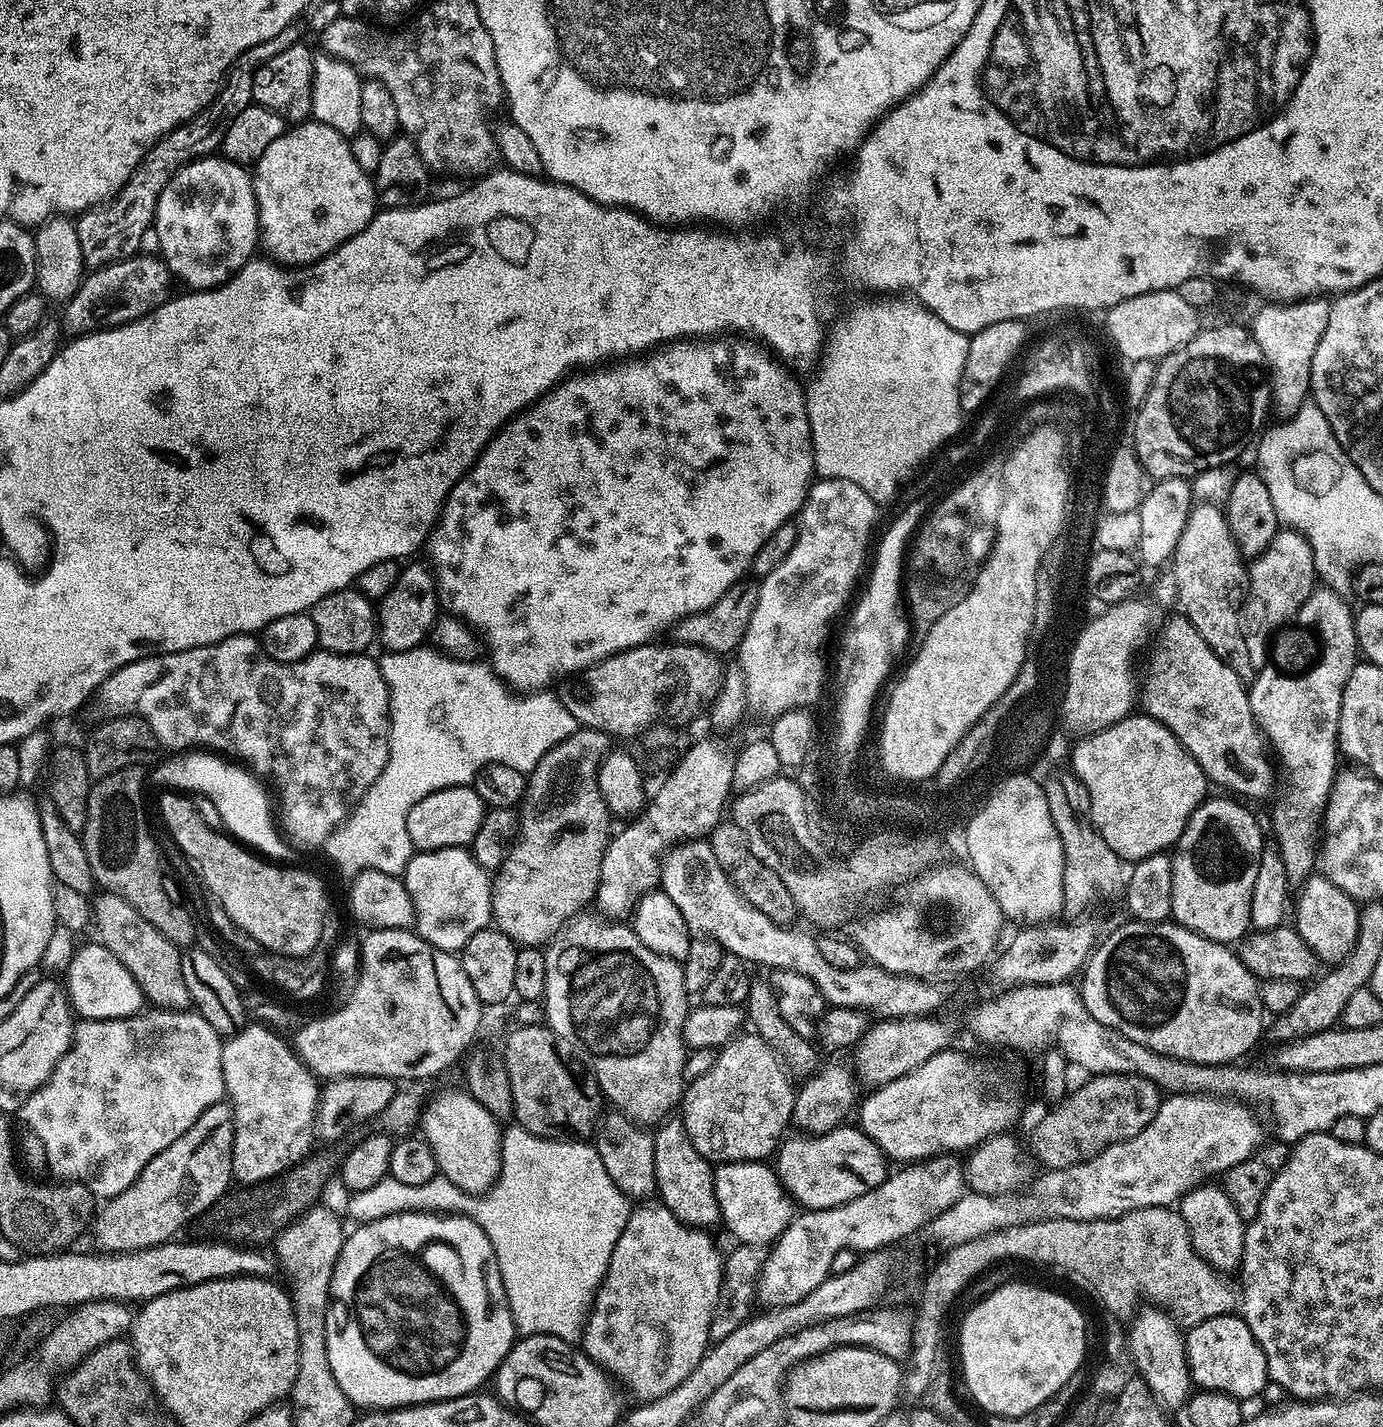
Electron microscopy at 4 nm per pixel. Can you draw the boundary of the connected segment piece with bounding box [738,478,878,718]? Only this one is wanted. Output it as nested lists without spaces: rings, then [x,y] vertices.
[[[820,478],[809,487],[808,497],[798,513],[794,546],[790,554],[786,554],[786,558],[759,581],[758,602],[738,649],[738,663],[746,678],[747,707],[751,711],[775,718],[795,708],[808,708],[819,698],[824,688],[824,643],[828,640],[828,627],[843,610],[844,603],[853,599],[852,587],[860,576],[864,555],[870,552],[868,539],[876,524],[876,511],[876,501],[862,490],[862,486],[854,486],[854,482]]]

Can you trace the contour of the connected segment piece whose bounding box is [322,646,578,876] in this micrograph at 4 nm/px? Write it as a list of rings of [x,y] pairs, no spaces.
[[[421,646],[411,648],[405,652],[388,652],[384,654],[384,657],[379,657],[378,663],[380,673],[386,678],[388,693],[390,694],[390,714],[388,717],[392,719],[392,725],[390,726],[390,738],[388,739],[388,761],[382,770],[382,774],[378,774],[378,778],[369,786],[359,804],[349,812],[347,820],[329,834],[327,842],[322,845],[322,852],[325,852],[342,871],[348,872],[347,874],[355,874],[362,870],[382,870],[382,874],[400,876],[403,873],[404,867],[408,865],[410,858],[414,855],[414,849],[410,842],[410,834],[406,830],[406,818],[414,805],[422,802],[422,798],[426,798],[426,794],[434,794],[443,788],[462,788],[471,785],[480,773],[480,769],[487,766],[487,764],[505,764],[506,766],[514,766],[514,770],[518,770],[519,772],[530,773],[538,766],[540,759],[551,748],[558,746],[558,742],[570,738],[570,734],[576,732],[578,725],[574,714],[570,714],[570,710],[566,710],[566,706],[562,706],[559,695],[552,693],[551,696],[551,691],[548,690],[517,694],[501,680],[500,675],[493,670],[491,663],[488,662],[481,662],[480,660],[456,660],[454,657],[448,656],[445,652],[439,651],[435,647]]]

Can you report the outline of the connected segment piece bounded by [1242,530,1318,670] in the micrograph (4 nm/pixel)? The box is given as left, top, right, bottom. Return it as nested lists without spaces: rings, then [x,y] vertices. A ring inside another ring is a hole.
[[[1277,532],[1264,553],[1251,561],[1248,570],[1248,598],[1244,601],[1242,613],[1250,666],[1259,670],[1269,663],[1270,641],[1295,617],[1302,602],[1310,598],[1317,584],[1318,573],[1312,547],[1301,532]]]

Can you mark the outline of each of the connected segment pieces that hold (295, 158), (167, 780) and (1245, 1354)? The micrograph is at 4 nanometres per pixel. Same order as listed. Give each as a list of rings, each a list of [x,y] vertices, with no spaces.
[[[300,122],[289,127],[282,138],[274,138],[274,142],[266,146],[262,158],[256,160],[251,178],[256,204],[260,208],[259,243],[276,263],[285,266],[312,264],[354,238],[354,234],[362,231],[376,215],[378,201],[373,177],[358,166],[354,154],[350,154],[348,142],[349,137],[338,134],[338,130],[330,130],[330,126]]]
[[[192,750],[177,756],[180,757],[163,759],[151,769],[151,783],[153,780],[158,788],[166,787],[206,798],[220,816],[225,825],[222,826],[229,835],[269,859],[289,861],[287,859],[292,854],[291,844],[280,832],[274,817],[273,803],[271,806],[270,798],[264,790],[265,785],[255,773],[235,761],[206,750]]]
[[[1229,1314],[1210,1318],[1187,1329],[1184,1350],[1188,1353],[1188,1368],[1193,1381],[1201,1389],[1210,1392],[1225,1392],[1241,1402],[1251,1396],[1259,1397],[1268,1387],[1268,1367],[1262,1346],[1250,1334],[1250,1326],[1239,1315]]]

